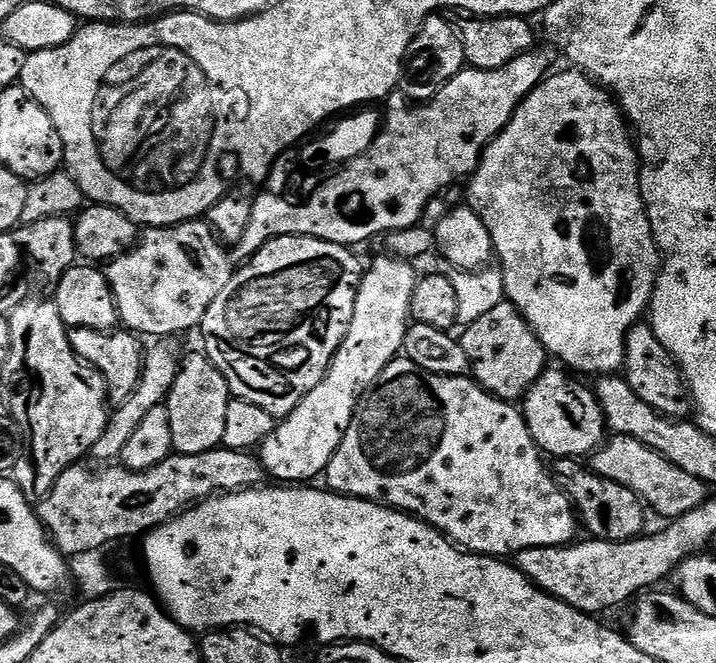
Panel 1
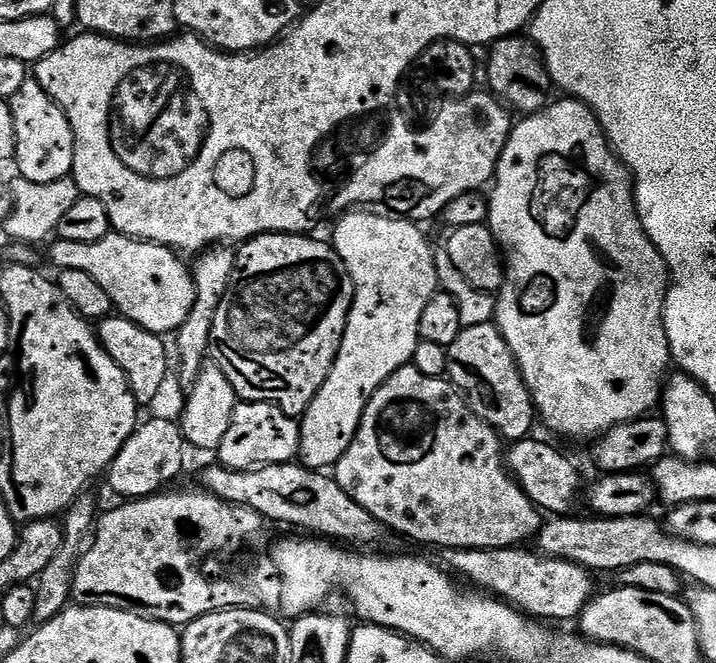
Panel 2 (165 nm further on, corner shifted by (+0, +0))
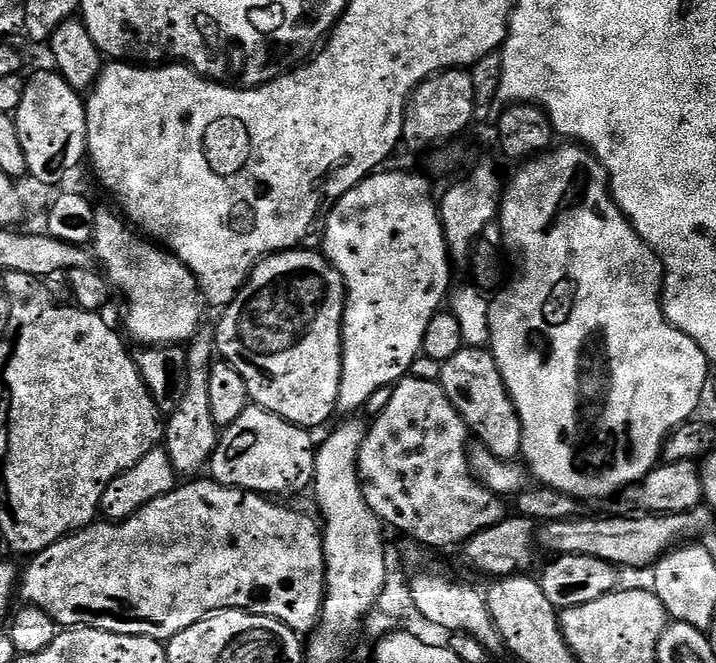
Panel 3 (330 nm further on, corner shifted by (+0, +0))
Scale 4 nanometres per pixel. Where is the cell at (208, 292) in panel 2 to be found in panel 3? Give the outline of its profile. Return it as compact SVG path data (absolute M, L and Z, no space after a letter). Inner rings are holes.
M200 334L187 345L188 374L178 406L167 413L162 446L170 454L177 477L196 478L209 467L216 449L218 429L210 415L210 365L214 363L214 340Z

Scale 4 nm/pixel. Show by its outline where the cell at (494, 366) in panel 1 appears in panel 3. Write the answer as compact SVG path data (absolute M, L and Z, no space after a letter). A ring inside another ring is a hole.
M487 347L460 348L454 358L441 363L438 383L479 443L485 444L500 460L516 460L521 455L522 424L498 370L498 362Z

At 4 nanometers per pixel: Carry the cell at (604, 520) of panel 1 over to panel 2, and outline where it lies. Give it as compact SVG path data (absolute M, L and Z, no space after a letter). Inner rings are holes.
M529 438L509 443L506 448L508 471L520 484L520 489L534 502L541 513L553 517L566 516L573 511L576 499L581 499L580 472L555 448L544 440Z

